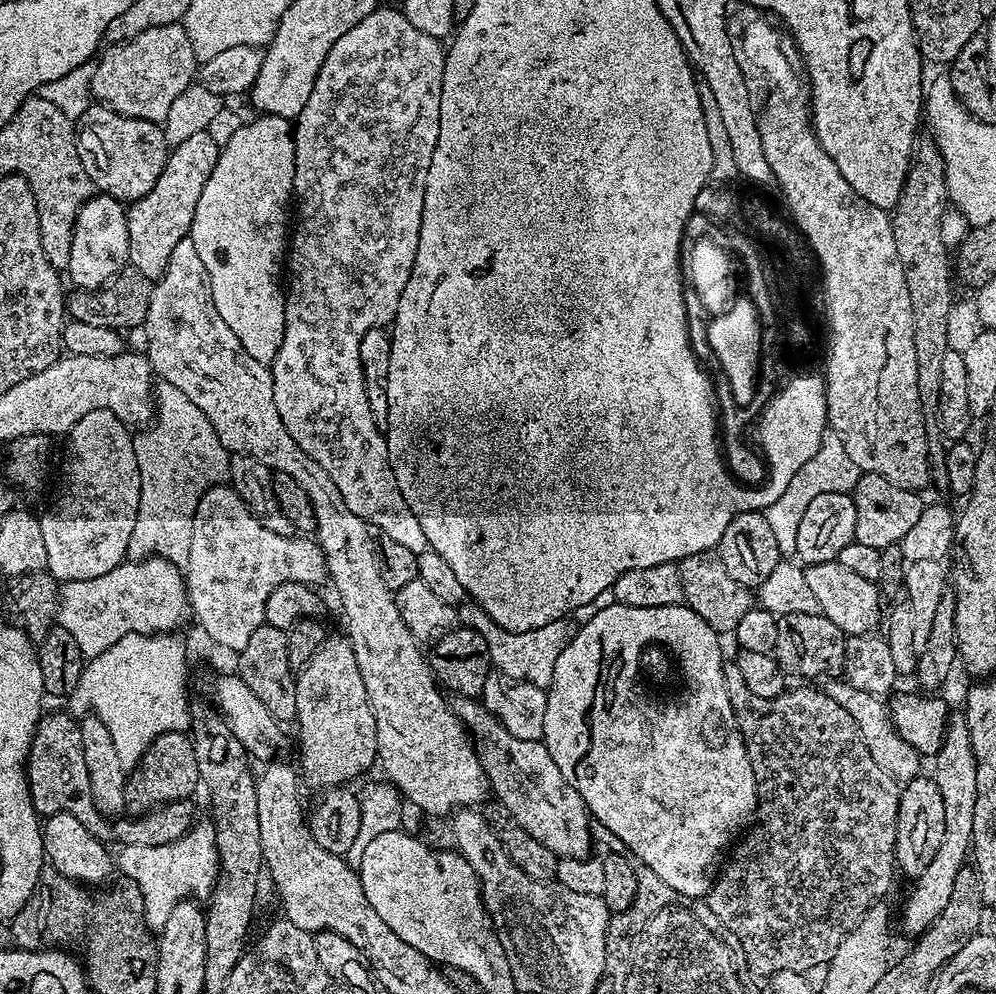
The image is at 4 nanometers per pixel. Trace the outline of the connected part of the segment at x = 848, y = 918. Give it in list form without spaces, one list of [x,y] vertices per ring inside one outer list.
[[[734,666],[725,667],[724,677],[728,683],[728,693],[736,721],[740,732],[744,735],[744,741],[750,754],[750,762],[754,766],[758,785],[758,815],[747,835],[735,845],[734,851],[731,853],[731,856],[733,855],[732,861],[730,861],[730,856],[727,863],[723,865],[722,871],[717,875],[712,889],[708,891],[706,903],[708,903],[709,910],[736,935],[736,940],[740,943],[745,958],[748,959],[748,968],[754,975],[771,978],[782,970],[805,973],[812,966],[831,964],[834,954],[838,954],[838,946],[842,946],[846,934],[850,934],[850,930],[854,930],[854,926],[858,926],[860,919],[874,905],[881,903],[885,899],[884,895],[891,890],[892,875],[897,875],[898,872],[896,823],[898,822],[898,806],[900,805],[902,788],[890,773],[874,762],[873,755],[870,754],[870,749],[866,746],[860,733],[860,727],[856,724],[851,713],[839,705],[834,698],[828,697],[819,687],[796,688],[793,692],[792,689],[786,690],[778,698],[767,700],[766,698],[758,698],[758,694],[750,694],[750,686],[746,686],[745,679]]]

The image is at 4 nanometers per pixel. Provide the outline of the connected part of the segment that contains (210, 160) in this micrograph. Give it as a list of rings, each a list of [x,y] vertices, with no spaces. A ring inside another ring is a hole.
[[[211,131],[202,134],[193,134],[186,138],[186,142],[175,145],[168,153],[168,161],[150,194],[131,201],[130,218],[126,222],[126,230],[130,234],[130,250],[128,251],[128,264],[137,268],[146,278],[157,281],[164,275],[170,256],[178,242],[189,239],[194,210],[198,210],[198,198],[202,198],[202,190],[206,190],[206,182],[210,182],[210,174],[214,174],[214,166],[220,157],[221,141],[212,137]]]

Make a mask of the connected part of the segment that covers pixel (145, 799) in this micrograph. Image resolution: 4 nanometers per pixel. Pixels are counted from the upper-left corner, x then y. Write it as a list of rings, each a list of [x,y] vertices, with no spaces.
[[[168,731],[159,735],[143,752],[142,758],[129,771],[124,783],[124,807],[129,817],[140,816],[149,808],[173,802],[184,802],[200,786],[198,762],[194,757],[191,737],[185,732]]]

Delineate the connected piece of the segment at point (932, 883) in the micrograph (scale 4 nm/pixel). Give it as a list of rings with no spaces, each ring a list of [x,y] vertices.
[[[956,718],[949,723],[940,751],[935,753],[936,785],[942,790],[942,798],[946,806],[946,834],[942,838],[942,846],[938,846],[938,854],[922,874],[915,877],[916,889],[908,898],[908,913],[904,916],[904,928],[913,934],[927,930],[946,910],[946,902],[950,902],[950,894],[954,890],[954,878],[964,867],[970,856],[972,831],[974,830],[974,802],[976,801],[976,759],[968,726],[963,719]]]

